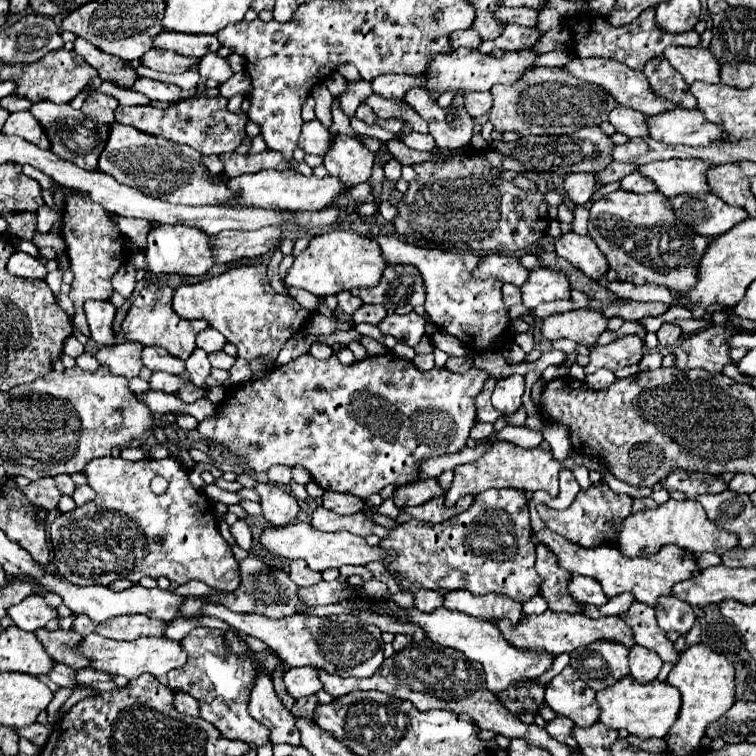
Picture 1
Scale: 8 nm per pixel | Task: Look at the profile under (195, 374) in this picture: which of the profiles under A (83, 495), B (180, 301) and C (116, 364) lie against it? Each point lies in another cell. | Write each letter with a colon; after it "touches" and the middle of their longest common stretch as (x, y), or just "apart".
A: apart
B: apart
C: apart

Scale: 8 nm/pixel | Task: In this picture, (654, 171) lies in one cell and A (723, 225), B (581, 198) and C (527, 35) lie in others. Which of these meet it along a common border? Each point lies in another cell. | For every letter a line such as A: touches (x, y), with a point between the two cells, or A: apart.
A: touches (688, 193)
B: apart
C: apart

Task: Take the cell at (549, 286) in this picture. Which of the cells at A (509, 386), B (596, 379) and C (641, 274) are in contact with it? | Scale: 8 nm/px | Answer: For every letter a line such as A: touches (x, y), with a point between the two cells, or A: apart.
A: apart
B: apart
C: apart

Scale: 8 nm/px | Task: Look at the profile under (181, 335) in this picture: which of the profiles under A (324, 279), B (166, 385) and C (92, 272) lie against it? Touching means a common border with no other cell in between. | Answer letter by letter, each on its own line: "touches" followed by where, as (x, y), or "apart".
A: apart
B: apart
C: apart

